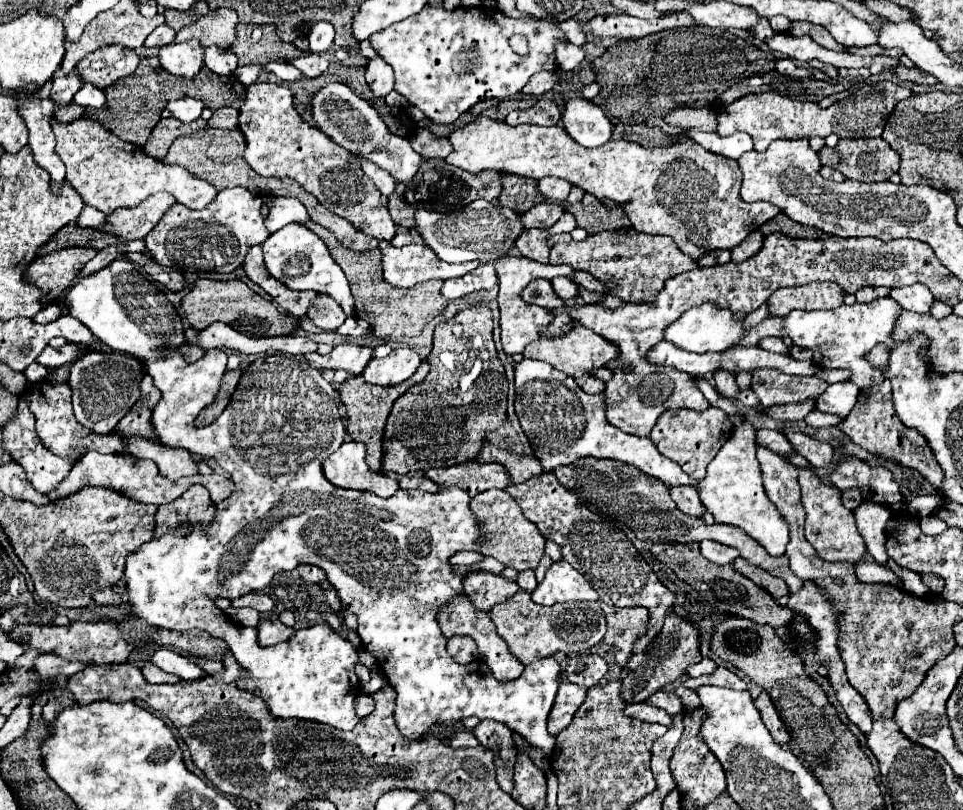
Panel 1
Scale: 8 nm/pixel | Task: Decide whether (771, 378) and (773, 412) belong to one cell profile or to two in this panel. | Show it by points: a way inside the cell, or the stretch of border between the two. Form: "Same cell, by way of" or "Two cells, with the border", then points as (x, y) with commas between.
Two cells, with the border (764, 408), (772, 407), (772, 404), (797, 404), (804, 403), (810, 400), (817, 403)

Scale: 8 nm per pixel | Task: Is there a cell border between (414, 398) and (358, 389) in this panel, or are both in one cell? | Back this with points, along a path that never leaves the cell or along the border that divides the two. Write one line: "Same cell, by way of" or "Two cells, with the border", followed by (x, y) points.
Two cells, with the border (382, 448), (383, 431), (391, 414), (391, 409), (395, 401), (403, 393), (406, 393), (411, 387), (418, 385), (427, 376), (430, 367), (426, 360)

